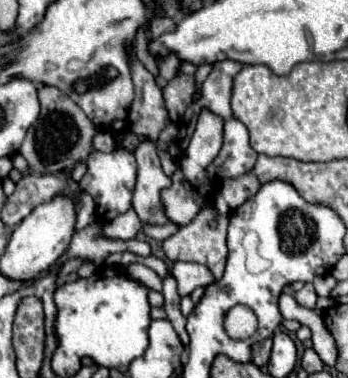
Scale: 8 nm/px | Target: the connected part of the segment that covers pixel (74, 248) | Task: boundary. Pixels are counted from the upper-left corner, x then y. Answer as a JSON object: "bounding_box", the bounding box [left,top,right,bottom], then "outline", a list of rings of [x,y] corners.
{"bounding_box":[57,223,151,265],"outline":[[[91,223],[89,227],[77,231],[71,237],[71,245],[67,247],[67,253],[63,253],[63,257],[59,257],[57,265],[63,265],[69,259],[89,259],[95,265],[101,265],[101,259],[105,261],[111,253],[123,253],[123,251],[131,251],[137,255],[149,255],[151,247],[147,241],[139,241],[139,239],[107,239],[101,233],[101,227],[97,223]]]}

